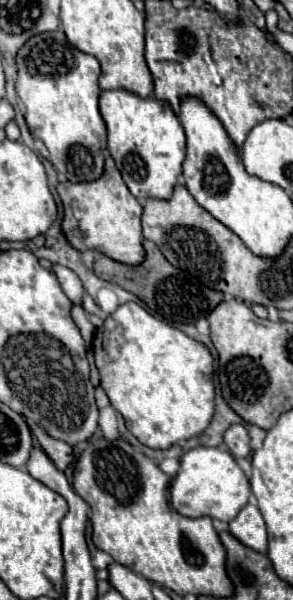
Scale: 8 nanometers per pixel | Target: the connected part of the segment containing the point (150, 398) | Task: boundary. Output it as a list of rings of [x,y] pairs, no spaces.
[[[126,302],[104,320],[102,328],[96,330],[92,350],[96,356],[96,368],[100,372],[100,384],[108,394],[110,404],[122,414],[128,430],[148,448],[170,448],[178,440],[188,440],[202,434],[210,424],[216,396],[212,382],[214,358],[202,342],[154,318],[136,302]]]

